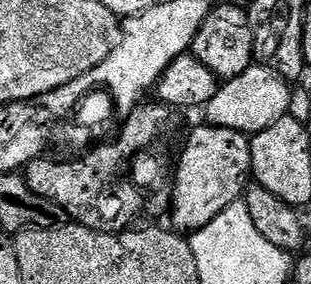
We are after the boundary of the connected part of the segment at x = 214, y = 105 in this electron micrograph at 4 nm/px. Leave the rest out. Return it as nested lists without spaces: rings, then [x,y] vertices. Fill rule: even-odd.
[[[250,65],[240,76],[223,81],[218,87],[216,96],[204,108],[205,121],[212,126],[232,128],[236,132],[253,136],[260,133],[268,124],[277,118],[287,117],[291,83],[267,66]]]

